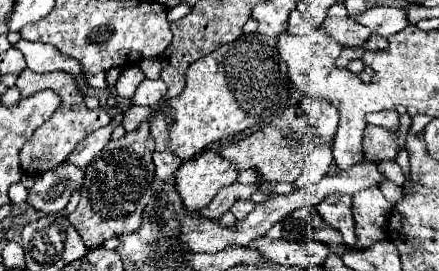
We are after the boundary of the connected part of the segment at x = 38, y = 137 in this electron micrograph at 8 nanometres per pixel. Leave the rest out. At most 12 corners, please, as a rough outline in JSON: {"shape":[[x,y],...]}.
{"shape":[[25,68],[21,96],[51,88],[57,112],[21,148],[21,168],[39,176],[57,168],[109,112],[87,108],[67,72]]}

